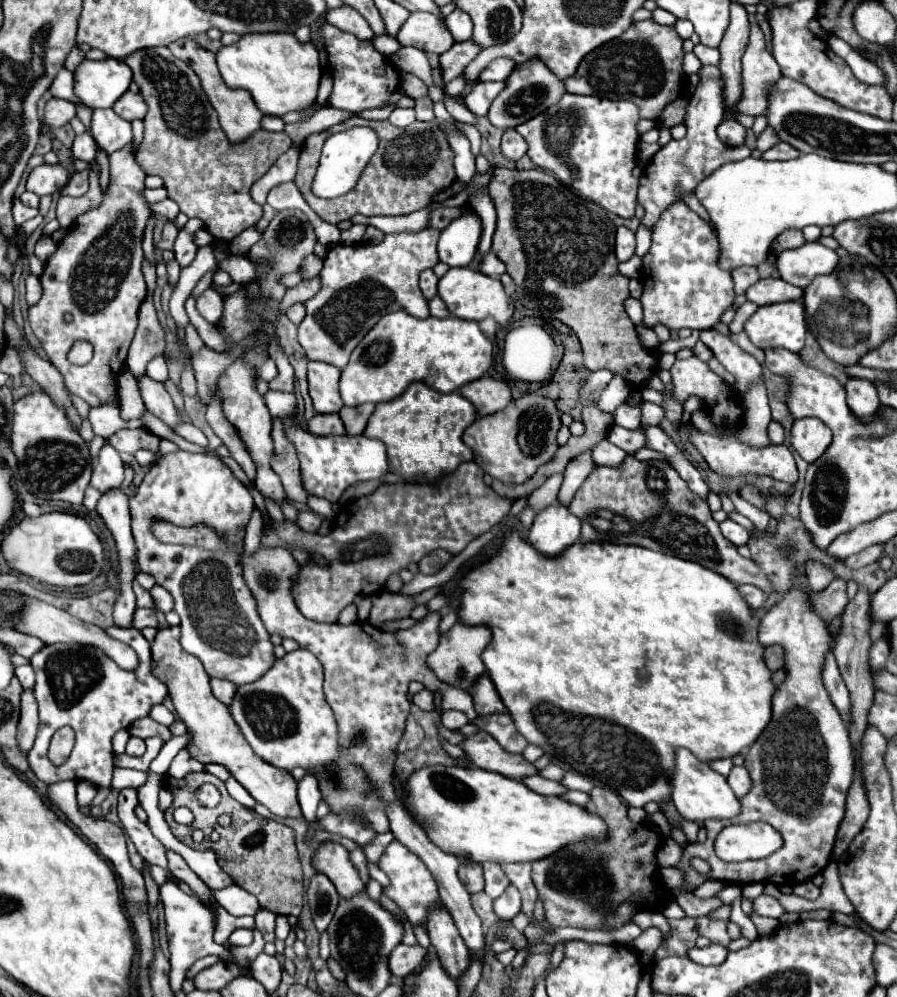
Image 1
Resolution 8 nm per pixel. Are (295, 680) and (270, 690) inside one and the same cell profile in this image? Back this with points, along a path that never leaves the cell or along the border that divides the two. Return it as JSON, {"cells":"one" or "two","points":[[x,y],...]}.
{"cells":"one","points":[[290,689]]}

